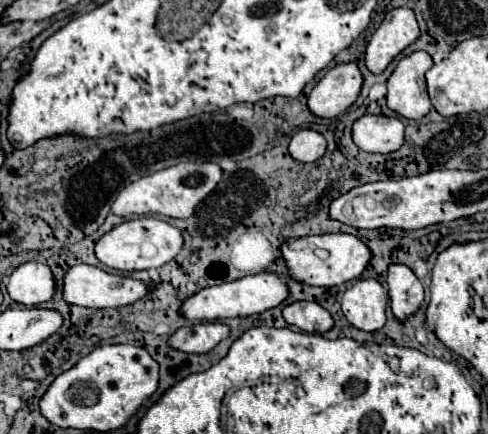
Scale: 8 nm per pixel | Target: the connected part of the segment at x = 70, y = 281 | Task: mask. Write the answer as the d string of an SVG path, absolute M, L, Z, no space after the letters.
M73 265L65 271L65 277L63 277L63 299L71 305L81 305L81 307L95 307L95 309L123 307L123 305L135 303L145 293L147 293L145 283L129 277L121 277L121 275L111 275L93 265Z

